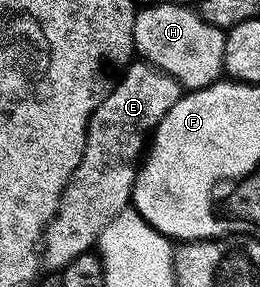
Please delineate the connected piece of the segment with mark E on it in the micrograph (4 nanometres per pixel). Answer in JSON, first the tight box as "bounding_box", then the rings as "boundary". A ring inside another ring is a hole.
{"bounding_box":[42,60,182,271],"boundary":[[[143,60],[129,62],[119,78],[92,114],[82,160],[60,197],[56,215],[44,229],[42,262],[52,269],[49,271],[63,271],[70,260],[89,253],[99,243],[102,228],[106,228],[118,212],[129,209],[138,163],[145,153],[146,143],[166,112],[170,112],[182,96],[180,83]]]}

